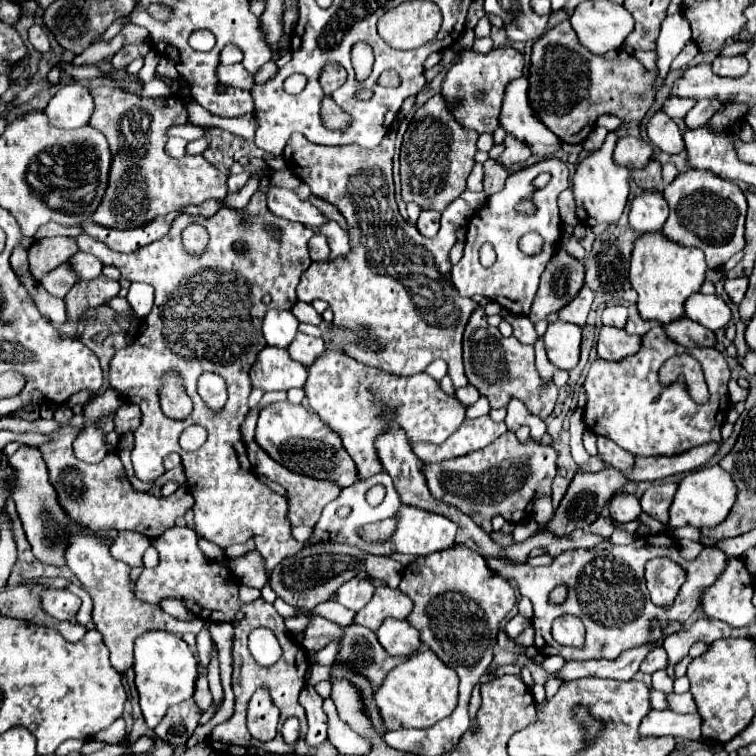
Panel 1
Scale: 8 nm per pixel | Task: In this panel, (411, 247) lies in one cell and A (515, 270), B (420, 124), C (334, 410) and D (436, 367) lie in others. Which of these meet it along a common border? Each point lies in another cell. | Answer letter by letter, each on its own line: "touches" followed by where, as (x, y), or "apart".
A: touches (455, 287)
B: touches (450, 203)
C: touches (379, 367)
D: touches (438, 358)

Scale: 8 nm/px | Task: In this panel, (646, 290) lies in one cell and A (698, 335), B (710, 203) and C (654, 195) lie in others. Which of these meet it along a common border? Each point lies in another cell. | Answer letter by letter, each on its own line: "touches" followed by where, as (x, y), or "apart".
A: touches (672, 320)
B: touches (686, 246)
C: touches (649, 231)

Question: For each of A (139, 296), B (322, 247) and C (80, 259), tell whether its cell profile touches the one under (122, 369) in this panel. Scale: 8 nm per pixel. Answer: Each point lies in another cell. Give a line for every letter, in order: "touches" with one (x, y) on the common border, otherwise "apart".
A: touches (154, 295)
B: touches (307, 247)
C: touches (93, 255)

